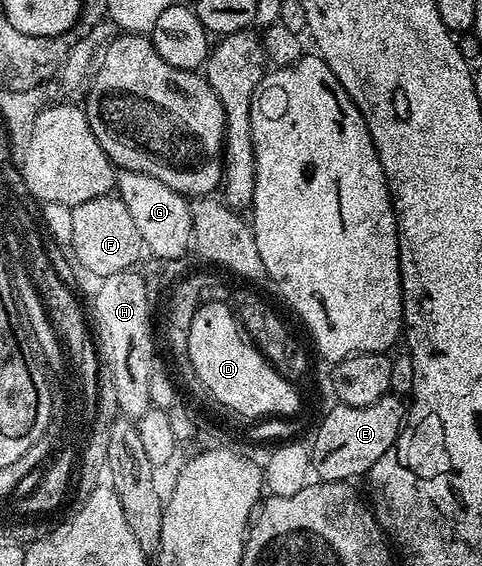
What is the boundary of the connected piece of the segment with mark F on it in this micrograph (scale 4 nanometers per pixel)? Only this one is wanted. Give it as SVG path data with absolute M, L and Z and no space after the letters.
M113 194L101 195L72 207L72 239L68 247L85 269L101 277L131 270L134 262L144 255L142 239L131 214L124 201Z

